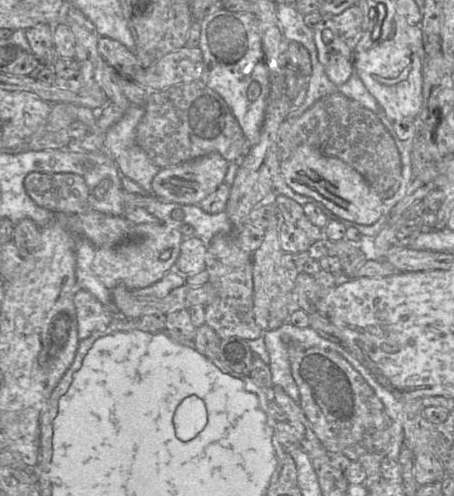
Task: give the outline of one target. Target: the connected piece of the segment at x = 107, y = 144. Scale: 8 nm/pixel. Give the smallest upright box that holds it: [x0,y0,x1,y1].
[103,104,161,194]

